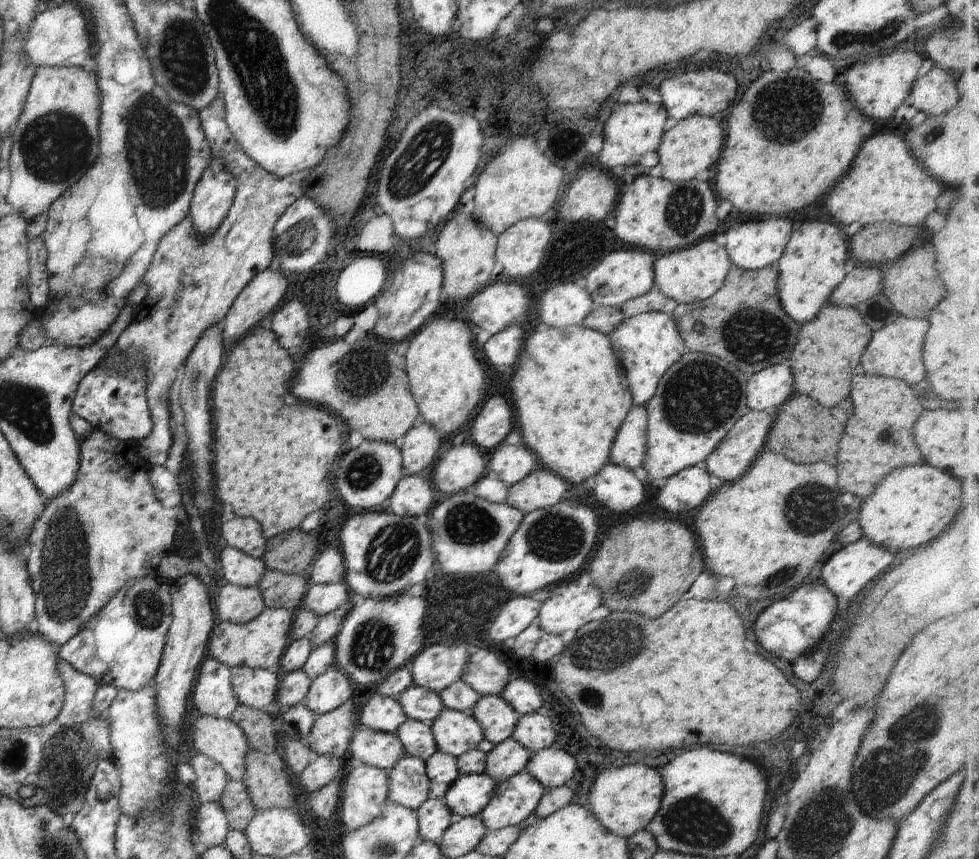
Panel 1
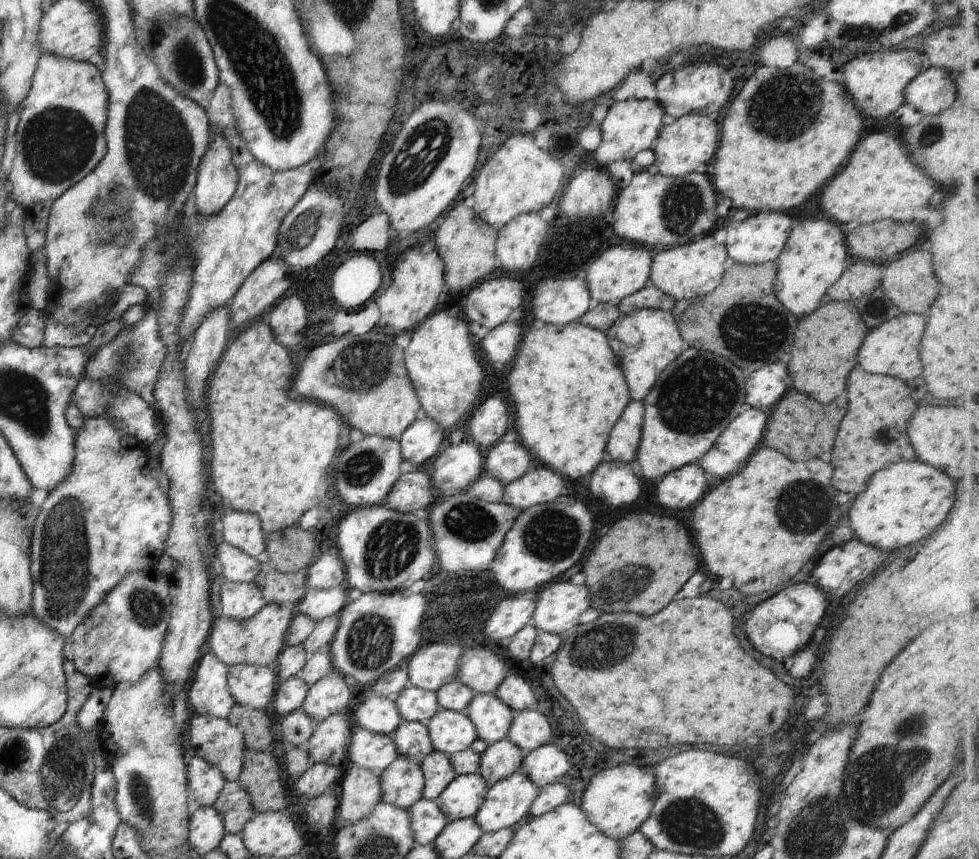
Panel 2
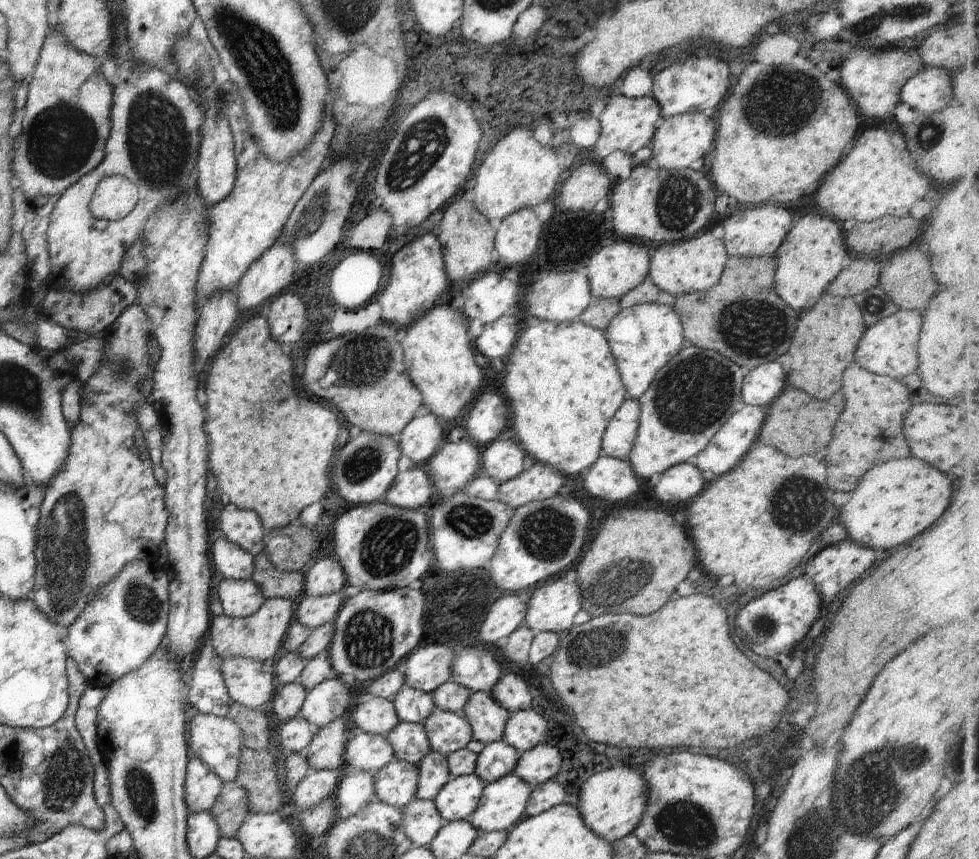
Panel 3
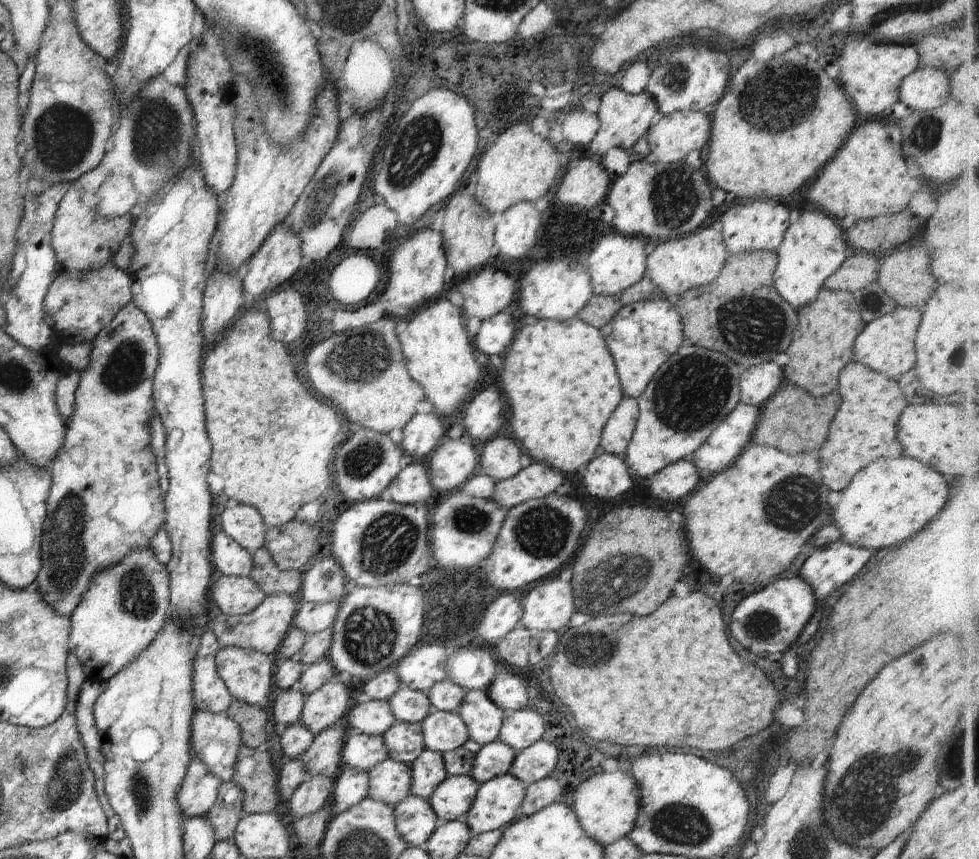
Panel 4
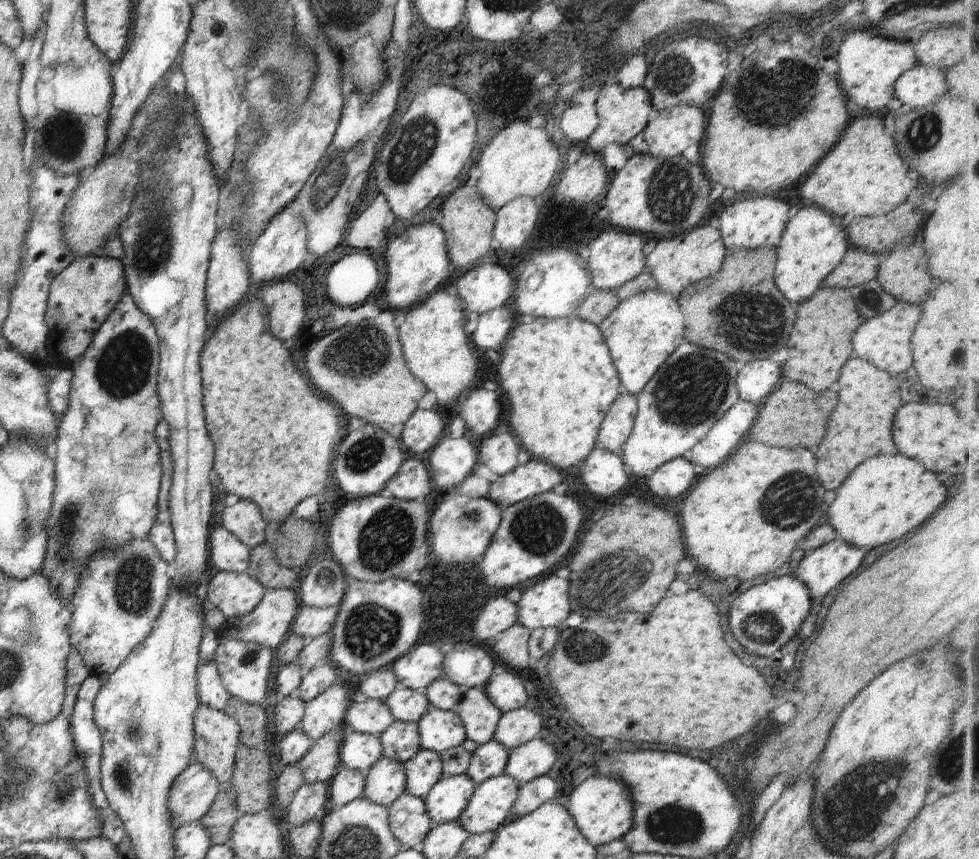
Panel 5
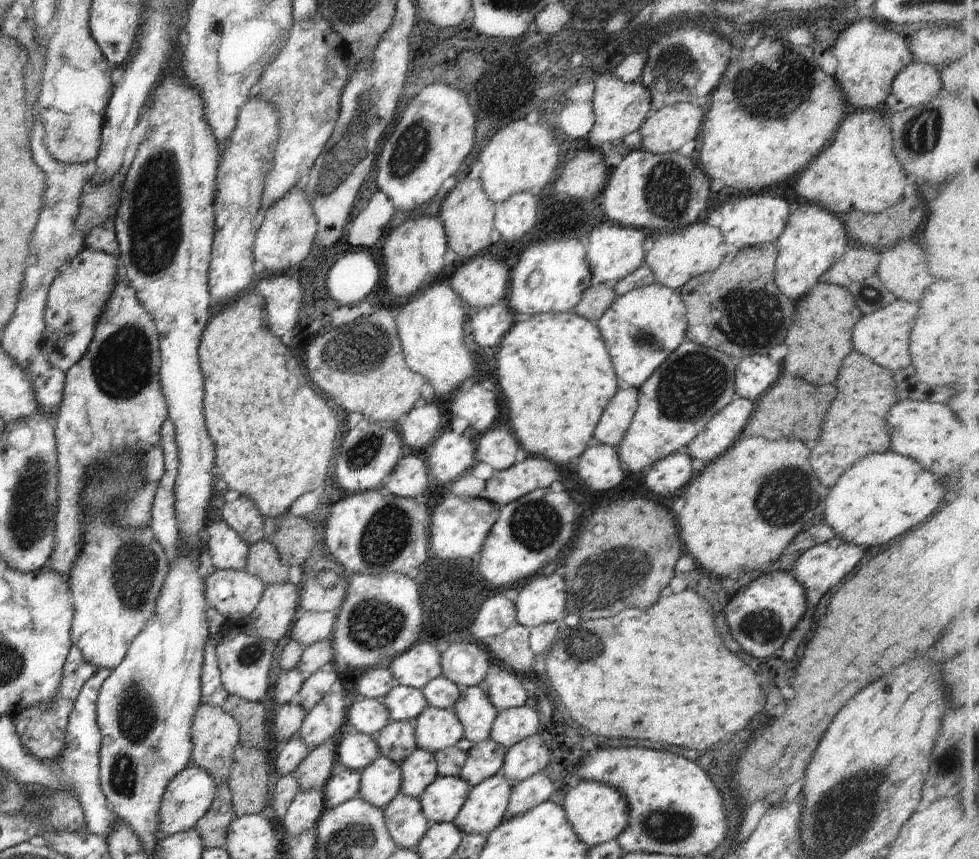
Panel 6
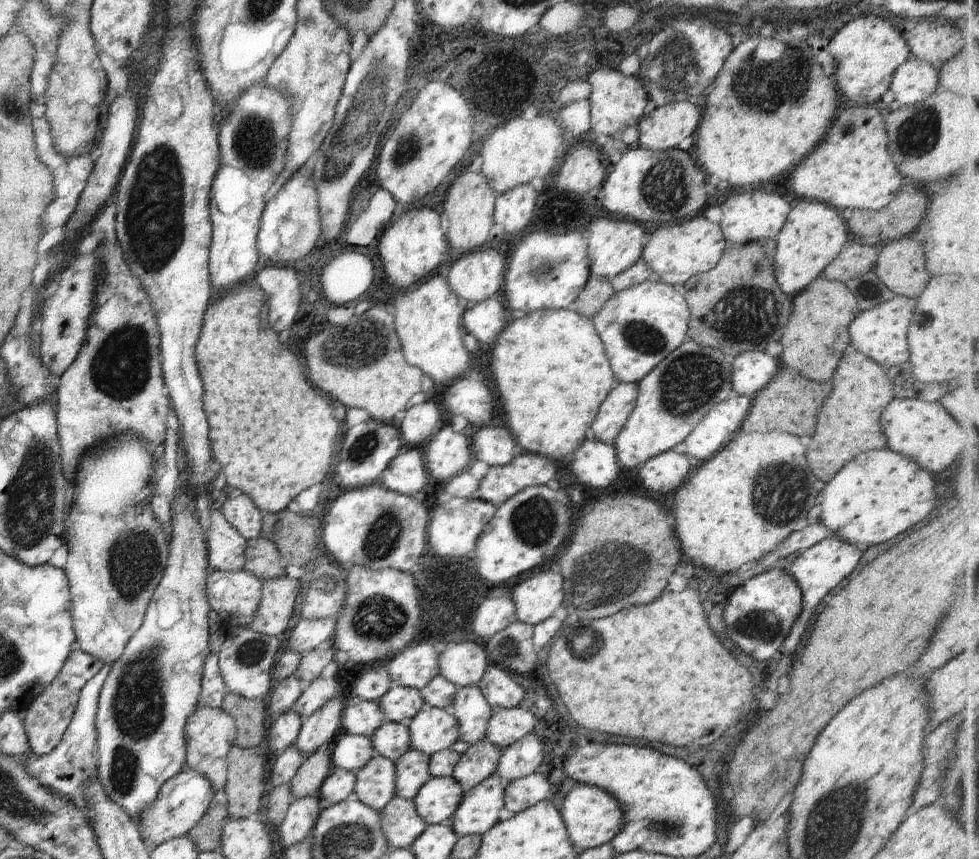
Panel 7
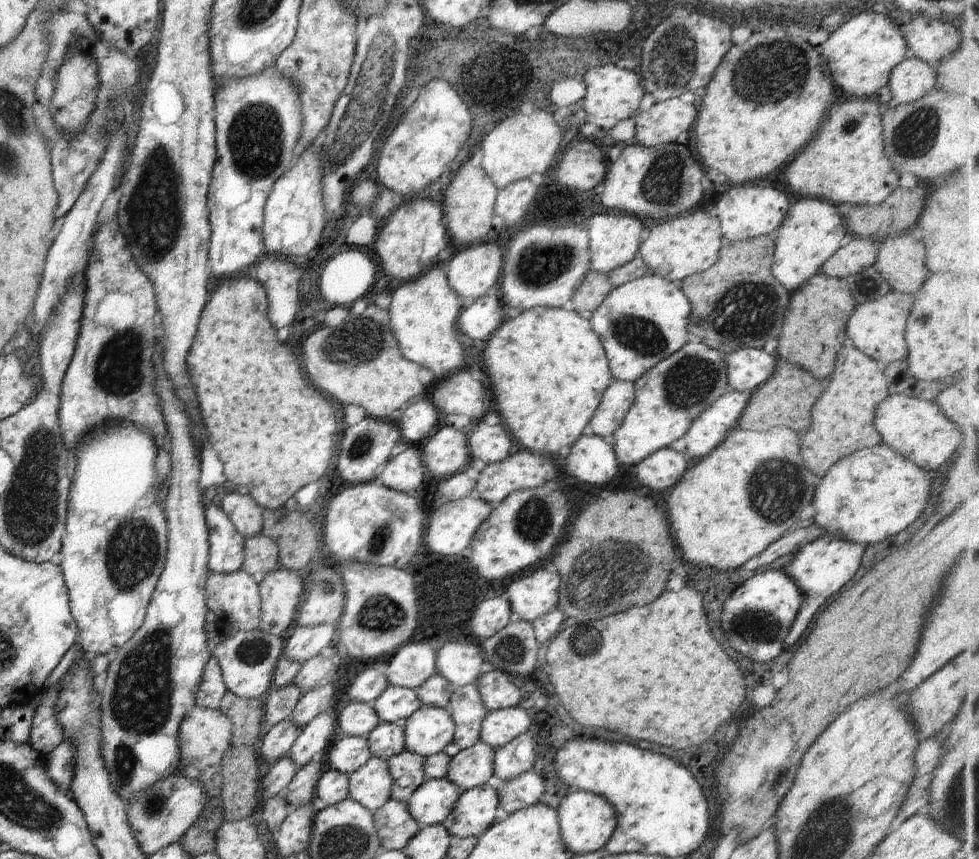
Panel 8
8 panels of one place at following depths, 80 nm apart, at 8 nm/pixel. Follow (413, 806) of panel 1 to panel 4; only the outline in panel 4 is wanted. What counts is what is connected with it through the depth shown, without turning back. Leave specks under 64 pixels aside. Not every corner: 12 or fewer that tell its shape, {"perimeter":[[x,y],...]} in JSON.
{"perimeter":[[409,765],[370,770],[368,798],[396,806],[410,795]]}

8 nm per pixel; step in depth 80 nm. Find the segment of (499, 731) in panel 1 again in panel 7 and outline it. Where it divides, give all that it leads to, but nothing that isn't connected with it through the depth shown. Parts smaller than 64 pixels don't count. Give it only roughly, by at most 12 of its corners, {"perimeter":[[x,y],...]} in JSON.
{"perimeter":[[477,685],[458,687],[449,711],[458,740],[486,740],[495,710]]}

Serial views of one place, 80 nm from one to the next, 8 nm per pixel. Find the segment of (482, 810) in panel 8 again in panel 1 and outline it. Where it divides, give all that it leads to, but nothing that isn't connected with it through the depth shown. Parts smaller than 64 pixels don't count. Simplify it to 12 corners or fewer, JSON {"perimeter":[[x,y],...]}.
{"perimeter":[[526,770],[477,814],[489,830],[533,819],[546,789]]}

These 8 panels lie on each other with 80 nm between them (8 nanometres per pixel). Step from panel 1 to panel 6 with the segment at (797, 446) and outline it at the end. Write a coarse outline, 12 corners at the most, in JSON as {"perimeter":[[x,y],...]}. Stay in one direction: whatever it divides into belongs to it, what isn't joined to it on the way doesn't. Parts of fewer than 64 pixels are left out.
{"perimeter":[[783,372],[742,436],[816,442],[836,393]]}

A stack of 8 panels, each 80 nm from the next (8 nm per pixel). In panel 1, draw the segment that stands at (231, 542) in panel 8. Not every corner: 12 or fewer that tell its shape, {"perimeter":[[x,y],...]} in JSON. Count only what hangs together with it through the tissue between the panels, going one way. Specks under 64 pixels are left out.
{"perimeter":[[229,547],[219,554],[220,577],[256,587],[266,570],[263,559]]}

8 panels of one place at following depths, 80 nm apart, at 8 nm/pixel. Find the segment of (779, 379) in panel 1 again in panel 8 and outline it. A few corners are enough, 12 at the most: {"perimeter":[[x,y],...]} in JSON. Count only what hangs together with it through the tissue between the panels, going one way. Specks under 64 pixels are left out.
{"perimeter":[[754,347],[724,354],[728,384],[751,393],[776,358]]}

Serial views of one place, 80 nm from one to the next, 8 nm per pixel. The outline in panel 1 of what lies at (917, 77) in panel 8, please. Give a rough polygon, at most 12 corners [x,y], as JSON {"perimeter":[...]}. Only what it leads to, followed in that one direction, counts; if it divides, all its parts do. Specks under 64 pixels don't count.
{"perimeter":[[934,66],[909,92],[914,109],[938,116],[958,106],[956,80]]}

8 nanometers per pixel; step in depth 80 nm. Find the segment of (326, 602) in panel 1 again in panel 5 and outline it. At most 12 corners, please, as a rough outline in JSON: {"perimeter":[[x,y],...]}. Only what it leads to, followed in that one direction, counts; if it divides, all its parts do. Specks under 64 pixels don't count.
{"perimeter":[[300,604],[290,633],[307,641],[330,633],[339,607]]}

